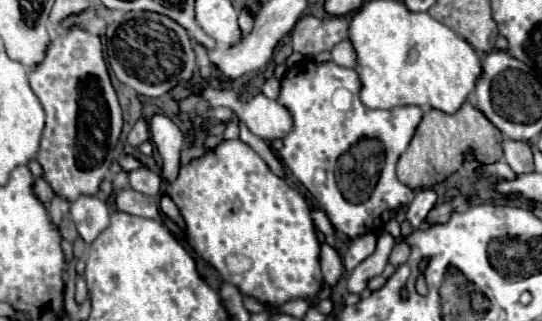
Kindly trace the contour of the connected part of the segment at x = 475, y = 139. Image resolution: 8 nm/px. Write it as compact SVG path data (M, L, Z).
M466 101L454 115L430 109L424 113L408 149L398 161L398 179L414 191L430 189L462 167L466 149L474 149L474 157L478 157L480 165L502 161L502 141L502 133L476 107L472 107L470 101Z

